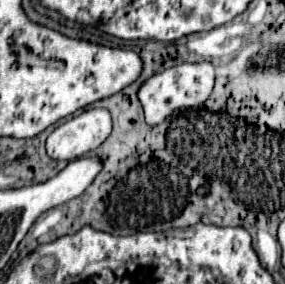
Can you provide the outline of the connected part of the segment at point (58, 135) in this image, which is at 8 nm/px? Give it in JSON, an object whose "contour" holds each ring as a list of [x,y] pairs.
{"contour":[[[86,109],[64,125],[56,127],[46,139],[47,155],[57,161],[74,161],[94,151],[110,135],[110,115],[106,109]]]}

